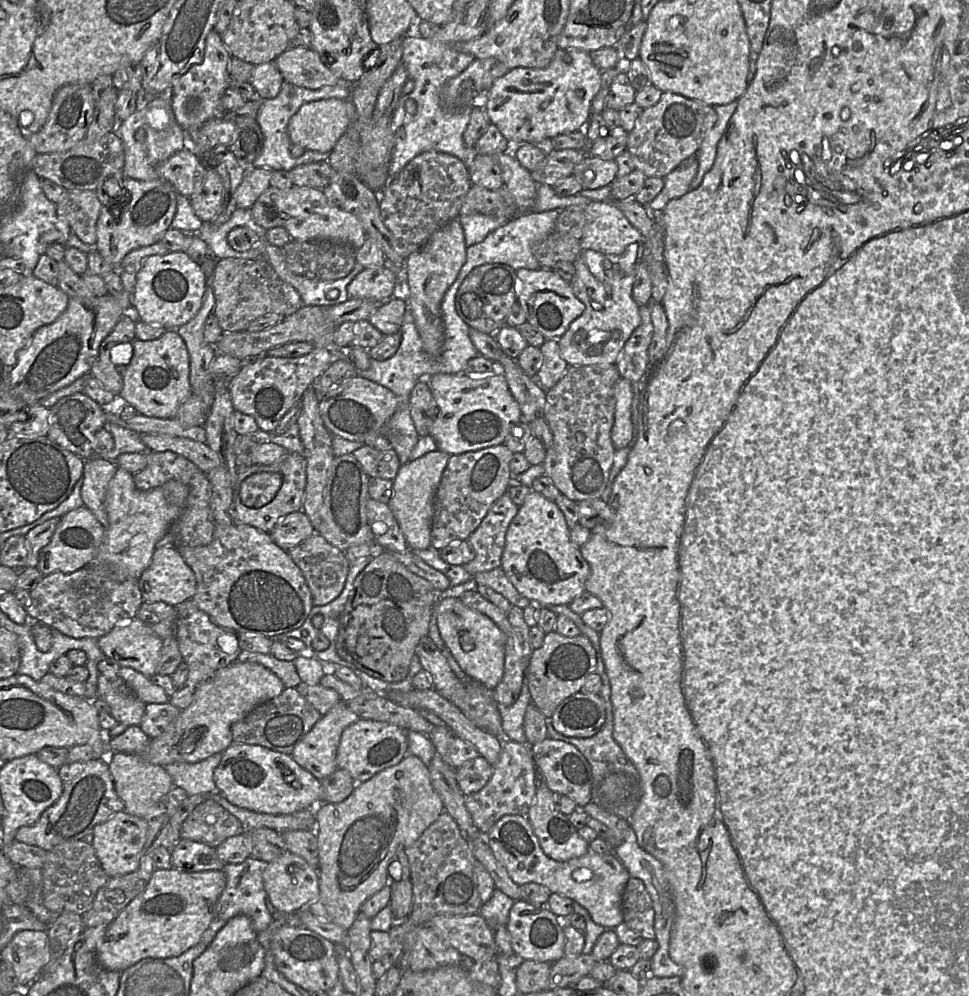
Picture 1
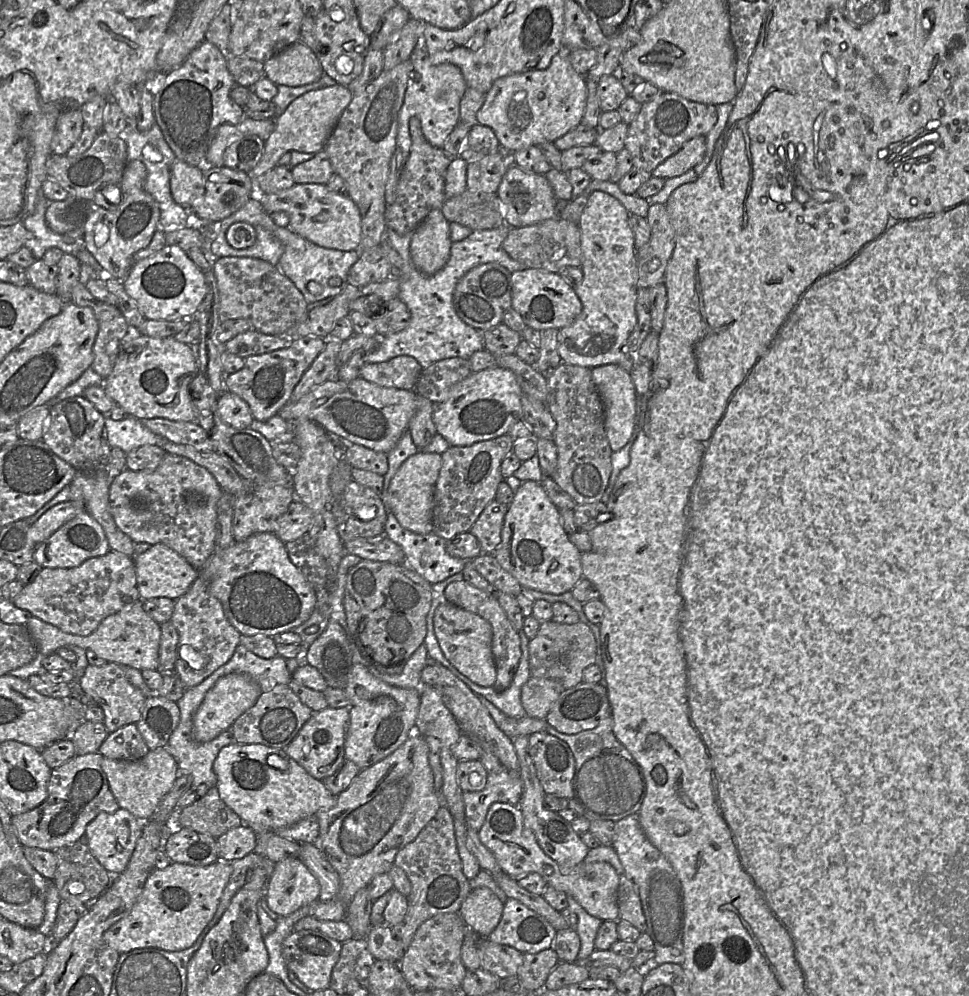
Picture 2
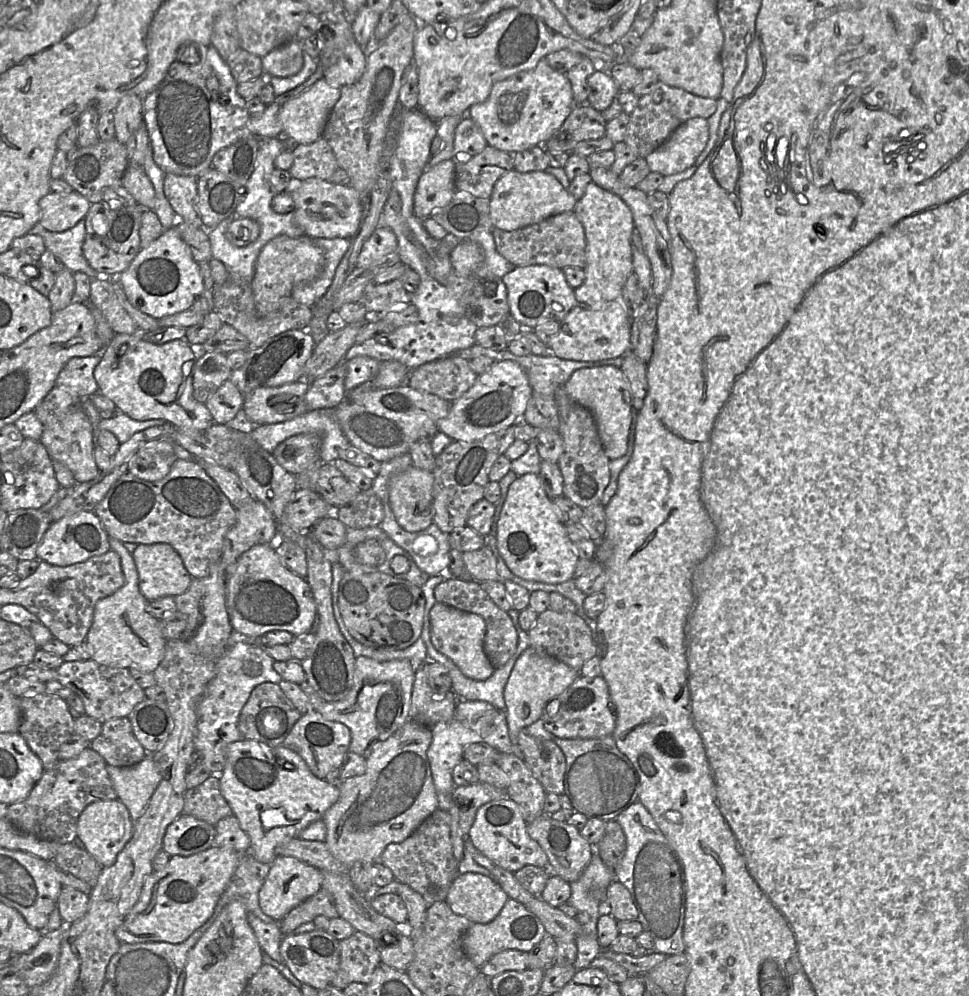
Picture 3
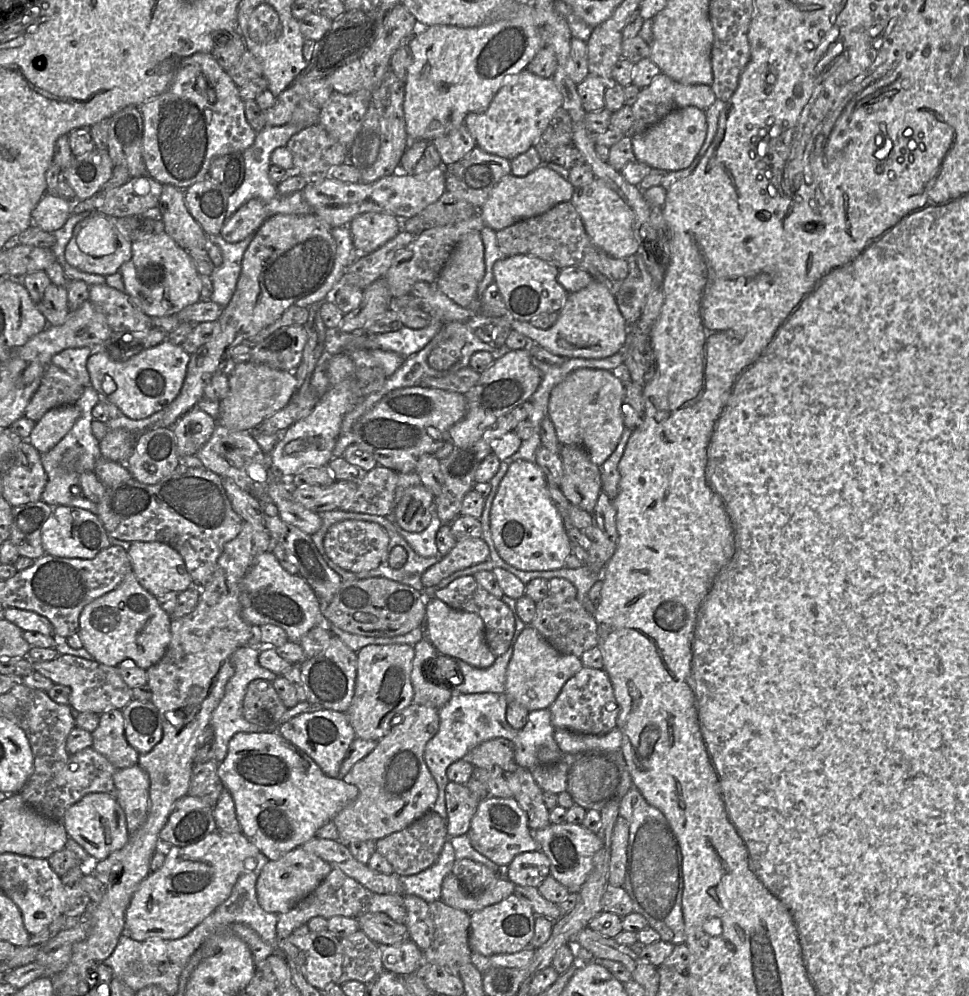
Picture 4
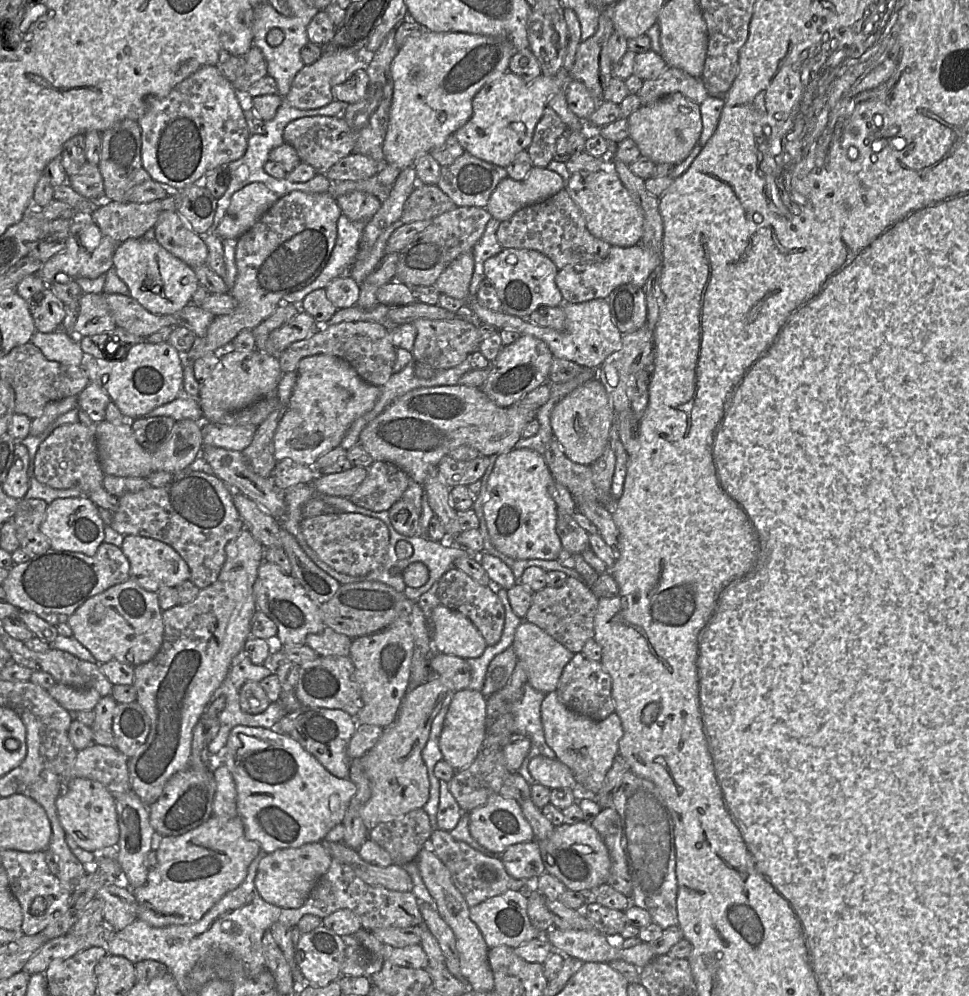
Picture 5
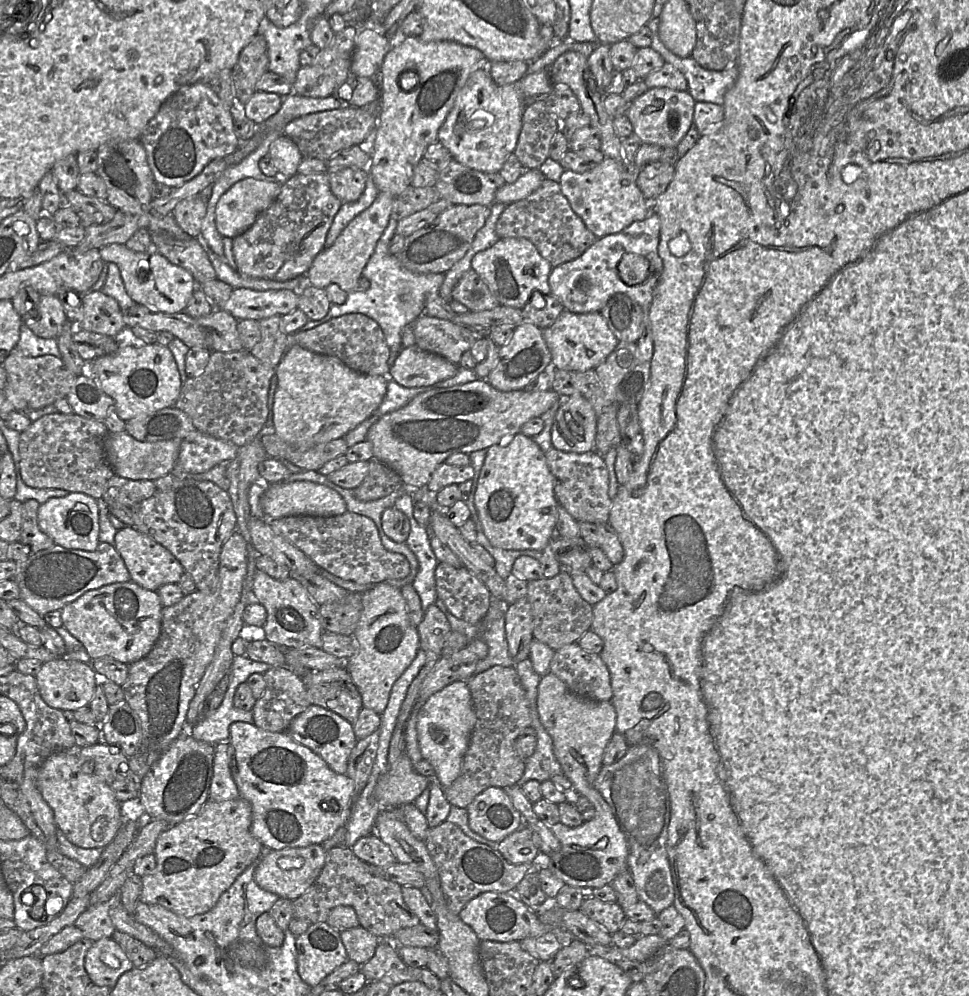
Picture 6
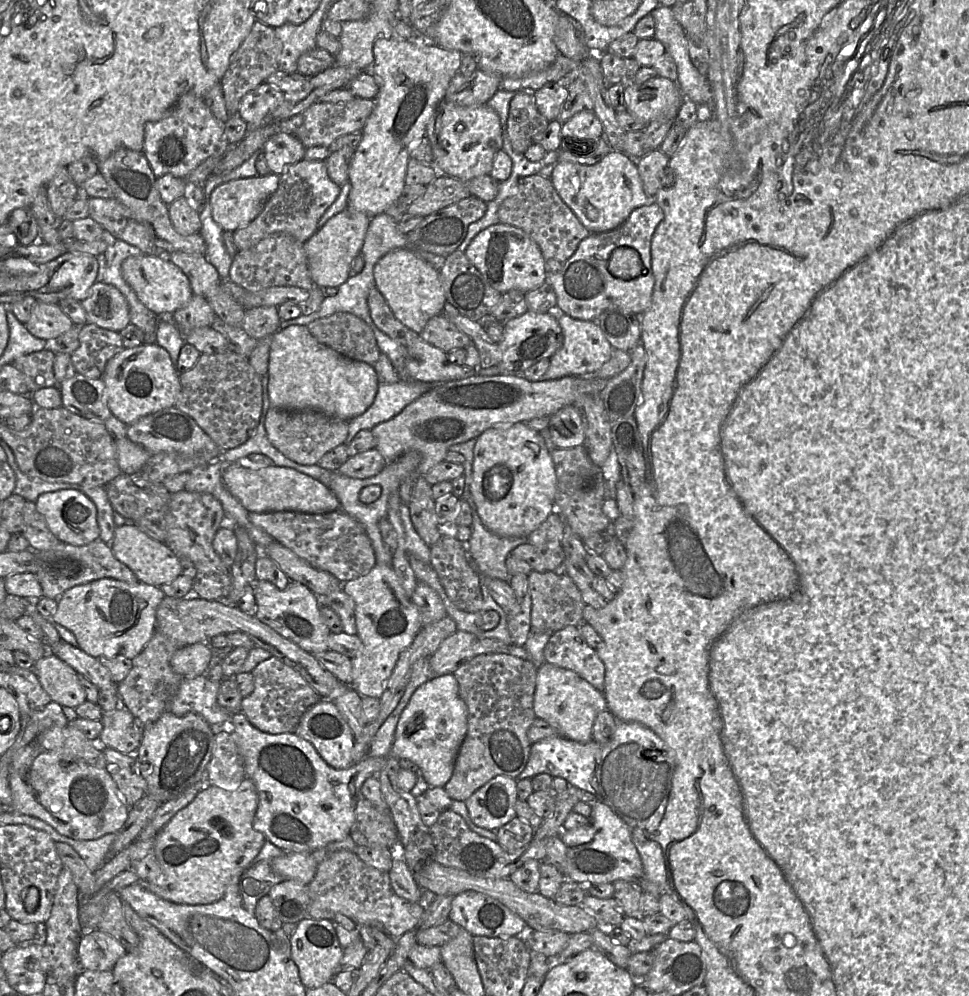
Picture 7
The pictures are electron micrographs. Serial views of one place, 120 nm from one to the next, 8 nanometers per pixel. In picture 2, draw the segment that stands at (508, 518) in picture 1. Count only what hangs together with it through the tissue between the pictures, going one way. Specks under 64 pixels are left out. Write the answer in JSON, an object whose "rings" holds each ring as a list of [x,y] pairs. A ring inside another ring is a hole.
{"rings":[[[496,500],[482,511],[470,532],[479,540],[482,553],[494,554],[502,541],[502,529],[509,505]]]}

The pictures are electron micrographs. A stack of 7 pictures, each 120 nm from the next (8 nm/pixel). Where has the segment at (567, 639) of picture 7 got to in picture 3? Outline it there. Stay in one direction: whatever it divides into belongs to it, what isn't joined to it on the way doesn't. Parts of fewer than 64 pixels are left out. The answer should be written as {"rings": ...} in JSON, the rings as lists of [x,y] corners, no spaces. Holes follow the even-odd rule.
{"rings":[[[580,675],[554,699],[552,706],[545,710],[542,719],[545,728],[559,738],[594,739],[612,735],[616,725],[616,714],[605,678],[602,675],[596,677]]]}

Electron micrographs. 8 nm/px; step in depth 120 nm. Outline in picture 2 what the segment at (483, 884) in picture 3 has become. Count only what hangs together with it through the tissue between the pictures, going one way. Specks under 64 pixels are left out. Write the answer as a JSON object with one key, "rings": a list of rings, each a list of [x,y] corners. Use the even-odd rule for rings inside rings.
{"rings":[[[477,887],[470,891],[463,901],[459,915],[480,937],[488,935],[498,925],[504,903],[487,887]]]}

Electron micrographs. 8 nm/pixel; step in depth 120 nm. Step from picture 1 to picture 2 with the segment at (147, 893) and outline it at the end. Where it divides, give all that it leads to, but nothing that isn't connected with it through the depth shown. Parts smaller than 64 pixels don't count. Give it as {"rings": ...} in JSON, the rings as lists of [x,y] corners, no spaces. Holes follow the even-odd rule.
{"rings":[[[221,860],[209,866],[170,863],[165,869],[152,870],[129,914],[104,932],[105,943],[119,954],[141,948],[173,952],[191,947],[217,911],[233,872],[230,863]]]}

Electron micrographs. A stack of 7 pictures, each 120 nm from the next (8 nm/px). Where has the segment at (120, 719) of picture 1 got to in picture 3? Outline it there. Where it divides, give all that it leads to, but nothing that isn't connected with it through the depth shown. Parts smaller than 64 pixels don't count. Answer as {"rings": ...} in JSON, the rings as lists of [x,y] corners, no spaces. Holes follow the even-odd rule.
{"rings":[[[93,659],[64,661],[56,669],[57,680],[82,700],[85,714],[104,723],[114,718],[128,718],[134,707],[146,698],[127,668],[114,668]]]}

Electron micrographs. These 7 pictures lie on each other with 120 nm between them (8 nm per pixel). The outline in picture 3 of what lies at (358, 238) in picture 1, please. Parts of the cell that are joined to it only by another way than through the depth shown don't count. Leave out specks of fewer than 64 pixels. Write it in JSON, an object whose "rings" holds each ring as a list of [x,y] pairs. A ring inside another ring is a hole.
{"rings":[[[311,178],[293,184],[289,192],[294,201],[294,222],[308,237],[351,239],[357,233],[363,216],[363,206],[360,195],[352,186]]]}

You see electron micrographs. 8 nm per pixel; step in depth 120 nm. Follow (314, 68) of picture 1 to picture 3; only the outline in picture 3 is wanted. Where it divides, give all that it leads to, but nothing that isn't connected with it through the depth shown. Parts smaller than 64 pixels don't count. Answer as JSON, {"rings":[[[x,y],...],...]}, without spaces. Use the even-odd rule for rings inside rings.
{"rings":[[[294,39],[262,58],[264,76],[286,78],[300,72],[303,67],[302,40]]]}

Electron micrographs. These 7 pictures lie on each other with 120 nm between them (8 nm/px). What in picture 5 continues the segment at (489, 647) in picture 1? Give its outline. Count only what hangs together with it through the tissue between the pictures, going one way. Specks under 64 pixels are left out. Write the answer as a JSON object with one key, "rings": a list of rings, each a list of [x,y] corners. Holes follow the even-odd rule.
{"rings":[[[441,604],[432,611],[431,631],[435,653],[465,659],[477,658],[488,646],[485,638],[468,617]]]}

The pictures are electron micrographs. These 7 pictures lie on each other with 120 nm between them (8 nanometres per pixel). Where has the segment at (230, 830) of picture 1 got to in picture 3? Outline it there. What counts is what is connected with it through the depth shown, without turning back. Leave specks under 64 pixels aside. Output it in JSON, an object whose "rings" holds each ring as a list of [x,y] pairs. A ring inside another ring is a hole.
{"rings":[[[211,775],[199,786],[186,791],[182,814],[193,816],[214,827],[220,820],[233,815],[221,794],[220,781],[216,775]]]}

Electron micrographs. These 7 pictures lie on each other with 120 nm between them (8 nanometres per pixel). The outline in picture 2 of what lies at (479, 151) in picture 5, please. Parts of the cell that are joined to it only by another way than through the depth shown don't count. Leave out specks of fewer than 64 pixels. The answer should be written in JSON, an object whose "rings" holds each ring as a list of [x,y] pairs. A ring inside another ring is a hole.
{"rings":[[[561,50],[544,70],[530,70],[497,79],[486,93],[485,101],[476,114],[476,121],[491,128],[502,146],[515,152],[530,146],[553,143],[581,123],[587,99],[586,76],[573,69],[568,51]]]}

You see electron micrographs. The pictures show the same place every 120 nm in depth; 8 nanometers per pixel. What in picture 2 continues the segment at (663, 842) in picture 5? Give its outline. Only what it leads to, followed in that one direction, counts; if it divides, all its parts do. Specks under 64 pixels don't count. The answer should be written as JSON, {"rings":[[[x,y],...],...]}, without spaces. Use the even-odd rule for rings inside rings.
{"rings":[[[638,813],[617,822],[613,848],[624,868],[624,874],[638,887],[646,920],[646,933],[654,943],[655,957],[643,964],[638,971],[645,975],[663,963],[684,962],[684,912],[681,884],[675,870],[663,853],[644,834]]]}

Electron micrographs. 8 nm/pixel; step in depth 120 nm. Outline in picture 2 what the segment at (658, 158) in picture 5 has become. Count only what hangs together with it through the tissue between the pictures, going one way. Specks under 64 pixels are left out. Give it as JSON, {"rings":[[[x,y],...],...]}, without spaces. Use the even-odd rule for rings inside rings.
{"rings":[[[697,136],[687,141],[674,155],[659,164],[652,176],[664,179],[676,177],[696,167],[706,152],[706,136]]]}

